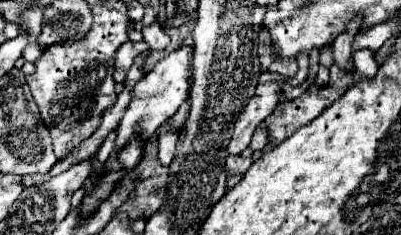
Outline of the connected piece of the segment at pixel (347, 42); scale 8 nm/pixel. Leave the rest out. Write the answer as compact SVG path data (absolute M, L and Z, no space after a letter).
M362 17L354 18L348 24L346 30L334 40L331 46L334 64L342 70L354 70L352 68L352 42L360 28Z

